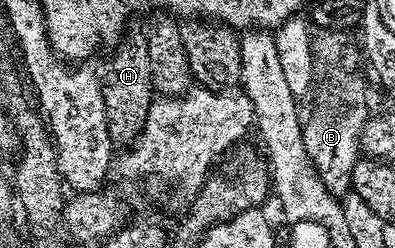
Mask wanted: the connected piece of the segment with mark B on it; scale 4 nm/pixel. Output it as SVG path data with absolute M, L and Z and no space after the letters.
M319 31L313 37L315 57L326 59L326 78L330 84L326 84L318 92L318 101L314 104L314 113L303 123L302 133L304 134L304 148L308 150L308 154L312 158L312 162L316 166L316 170L320 174L320 178L324 182L324 186L328 186L328 190L334 196L339 198L351 191L350 179L352 178L352 170L356 166L356 162L360 158L360 141L362 139L362 127L370 119L371 109L366 109L366 84L362 81L362 76L358 72L354 72L358 68L358 63L363 63L364 56L360 51L360 44L357 39L354 40L349 31Z

